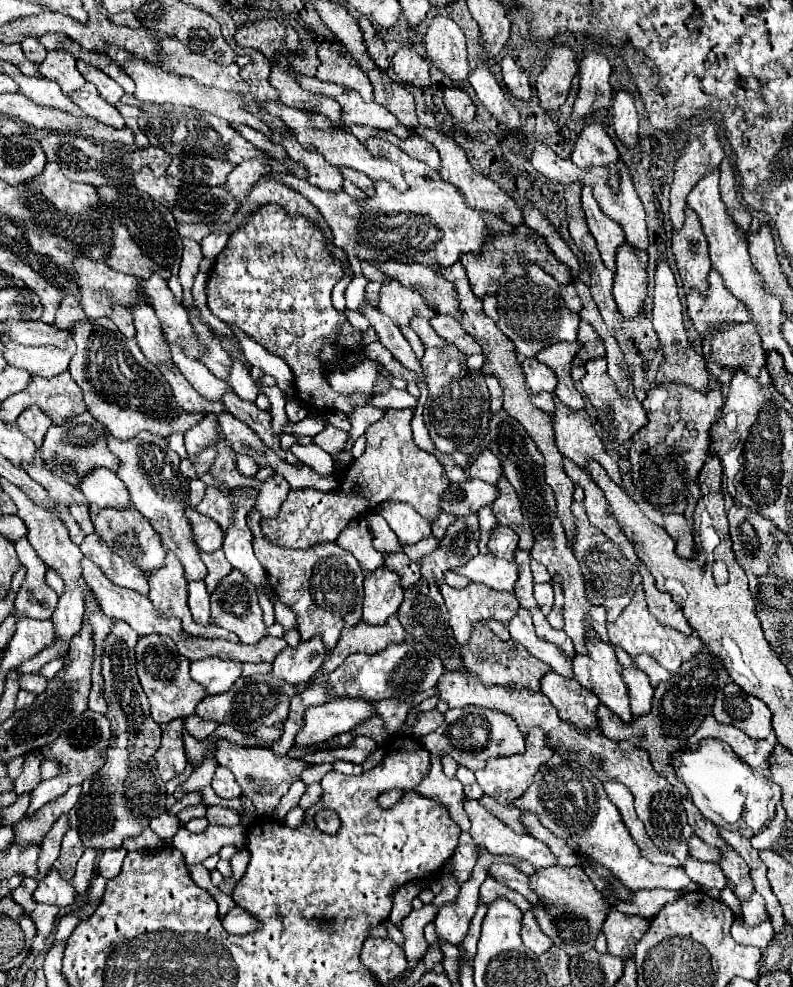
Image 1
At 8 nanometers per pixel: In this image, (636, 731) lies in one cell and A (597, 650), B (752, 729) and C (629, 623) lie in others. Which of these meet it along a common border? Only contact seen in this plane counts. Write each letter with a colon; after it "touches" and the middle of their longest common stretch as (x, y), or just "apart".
A: touches (616, 713)
B: touches (716, 695)
C: touches (688, 659)

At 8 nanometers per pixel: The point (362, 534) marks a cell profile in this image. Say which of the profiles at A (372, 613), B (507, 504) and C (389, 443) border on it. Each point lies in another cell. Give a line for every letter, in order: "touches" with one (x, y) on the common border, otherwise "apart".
A: touches (375, 569)
B: apart
C: touches (348, 523)

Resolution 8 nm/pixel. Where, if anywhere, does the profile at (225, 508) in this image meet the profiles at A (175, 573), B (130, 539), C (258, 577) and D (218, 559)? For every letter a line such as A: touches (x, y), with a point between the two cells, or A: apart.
A: apart
B: apart
C: touches (231, 514)
D: apart

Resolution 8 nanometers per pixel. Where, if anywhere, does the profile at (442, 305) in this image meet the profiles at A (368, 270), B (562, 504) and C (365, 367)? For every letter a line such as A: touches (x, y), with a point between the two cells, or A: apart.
A: touches (378, 269)
B: touches (454, 290)
C: apart

